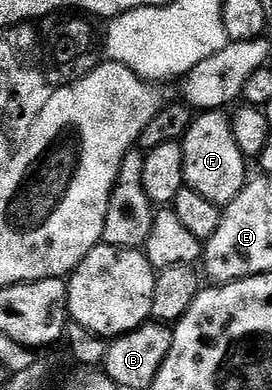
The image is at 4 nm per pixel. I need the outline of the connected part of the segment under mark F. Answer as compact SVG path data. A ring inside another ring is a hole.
M206 110L195 115L180 143L184 154L185 187L196 190L196 194L208 198L208 202L213 204L219 206L231 204L248 183L248 175L246 176L248 160L242 155L240 146L236 146L230 116L222 110Z

